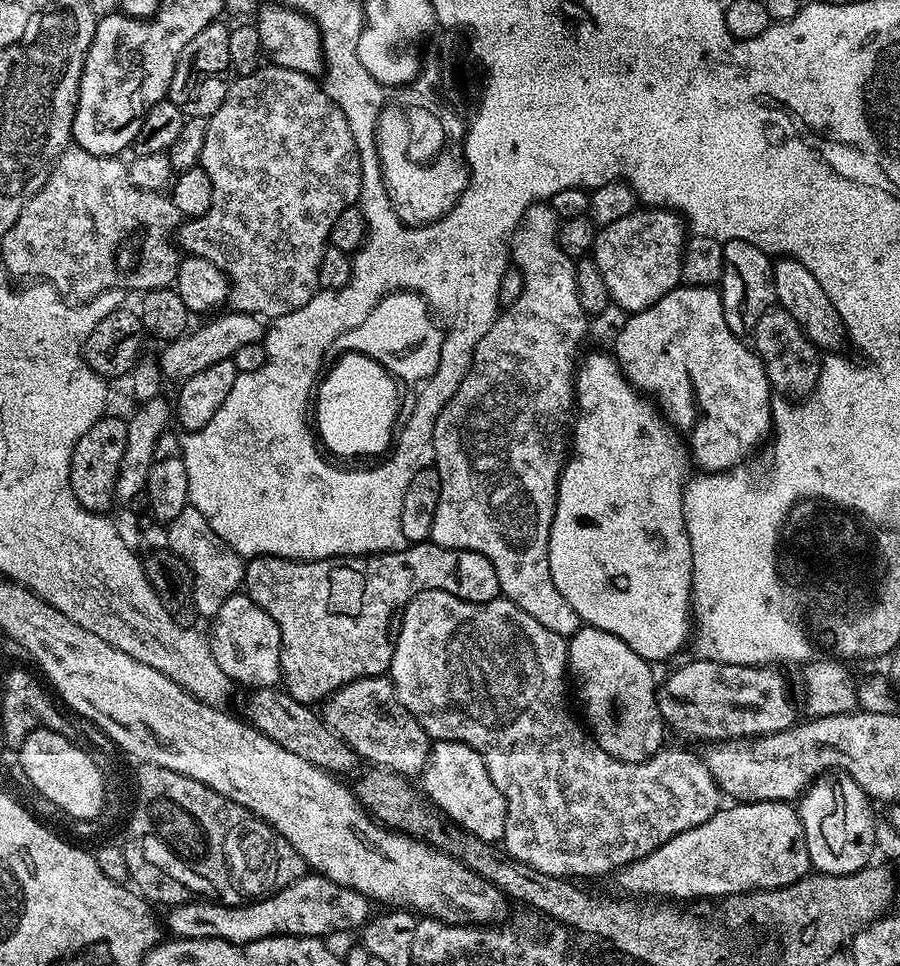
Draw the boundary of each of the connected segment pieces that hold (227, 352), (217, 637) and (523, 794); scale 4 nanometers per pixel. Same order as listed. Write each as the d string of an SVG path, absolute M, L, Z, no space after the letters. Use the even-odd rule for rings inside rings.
M224 310L216 315L208 318L213 318L213 320L206 321L201 328L193 327L183 336L179 336L177 340L169 340L161 347L164 349L160 354L158 353L158 361L160 372L165 381L183 382L189 380L194 374L206 370L218 362L232 359L240 347L261 343L266 335L265 325L260 325L262 320L259 315L231 310ZM220 314L221 316L216 316Z
M237 594L222 602L222 610L211 617L212 636L207 637L208 646L214 654L214 662L222 674L237 685L245 684L245 689L275 688L281 683L280 678L280 631L262 610L246 594Z
M426 590L415 596L402 610L398 620L398 631L394 636L392 646L392 667L390 679L396 687L396 696L410 710L410 714L419 722L424 731L433 741L453 740L470 746L482 758L486 770L490 774L492 784L502 790L502 798L508 803L508 817L502 847L508 855L518 862L526 862L534 866L534 870L542 870L542 874L554 874L565 878L580 878L576 876L604 876L615 873L616 869L624 868L650 854L658 846L662 846L670 838L690 830L694 826L702 826L721 807L722 793L716 786L716 779L710 774L703 759L692 752L683 752L680 748L665 746L652 755L650 766L624 764L616 760L602 746L598 746L596 737L591 735L579 719L572 717L568 709L568 696L564 693L564 676L568 671L568 640L554 634L542 626L542 622L534 622L526 610L508 600L497 598L485 604L475 604L472 599L460 597L456 592L442 590Z

